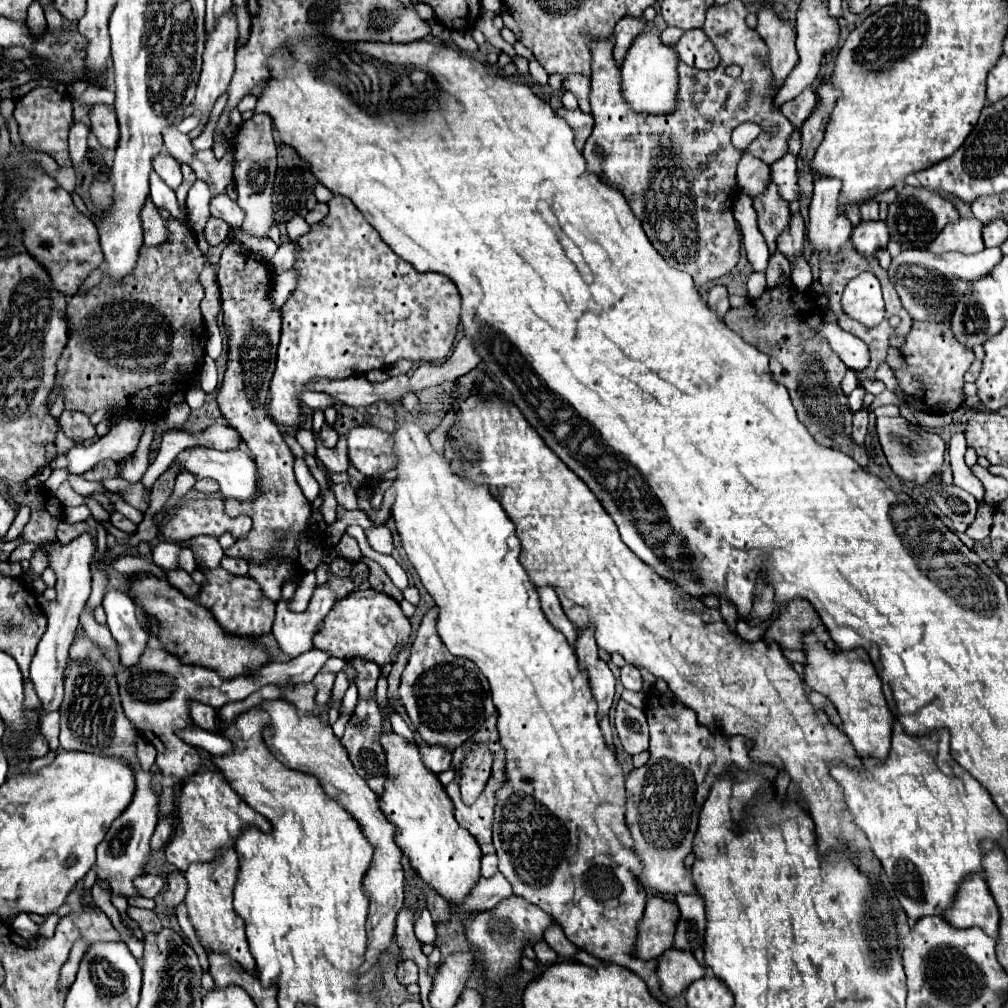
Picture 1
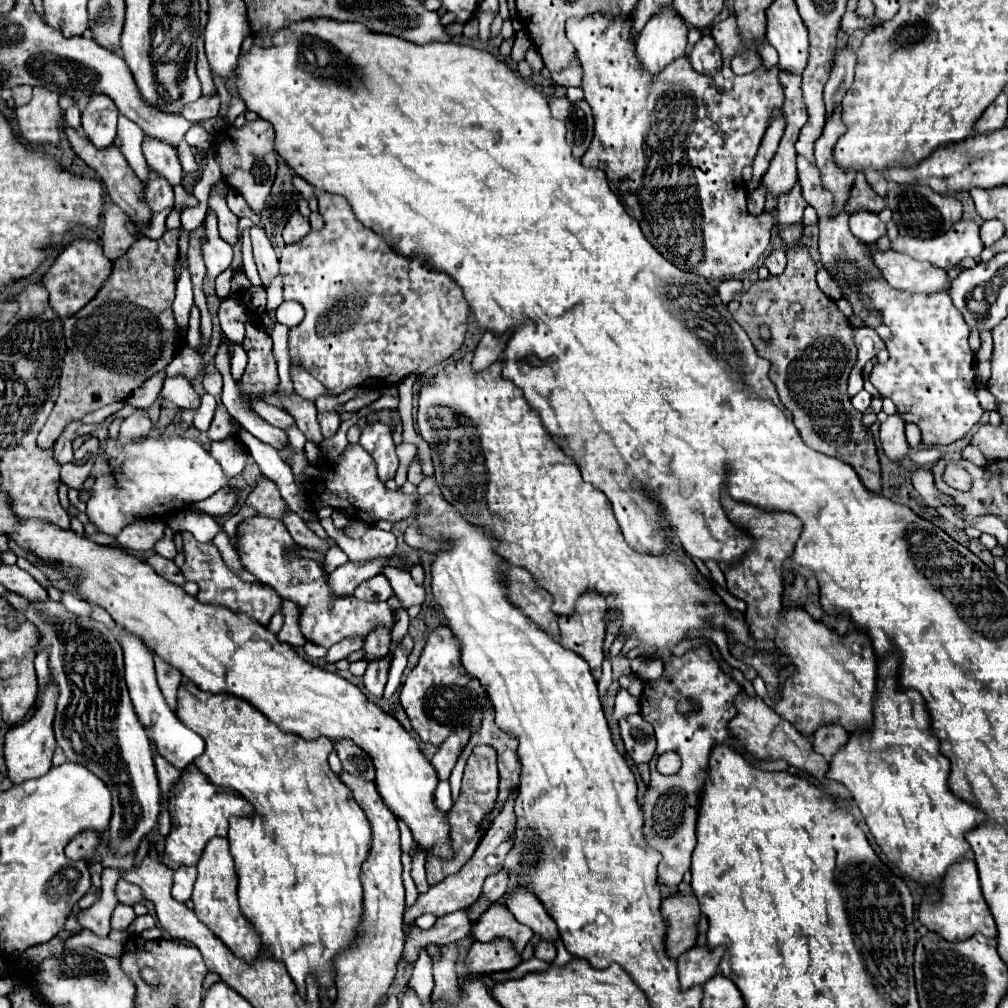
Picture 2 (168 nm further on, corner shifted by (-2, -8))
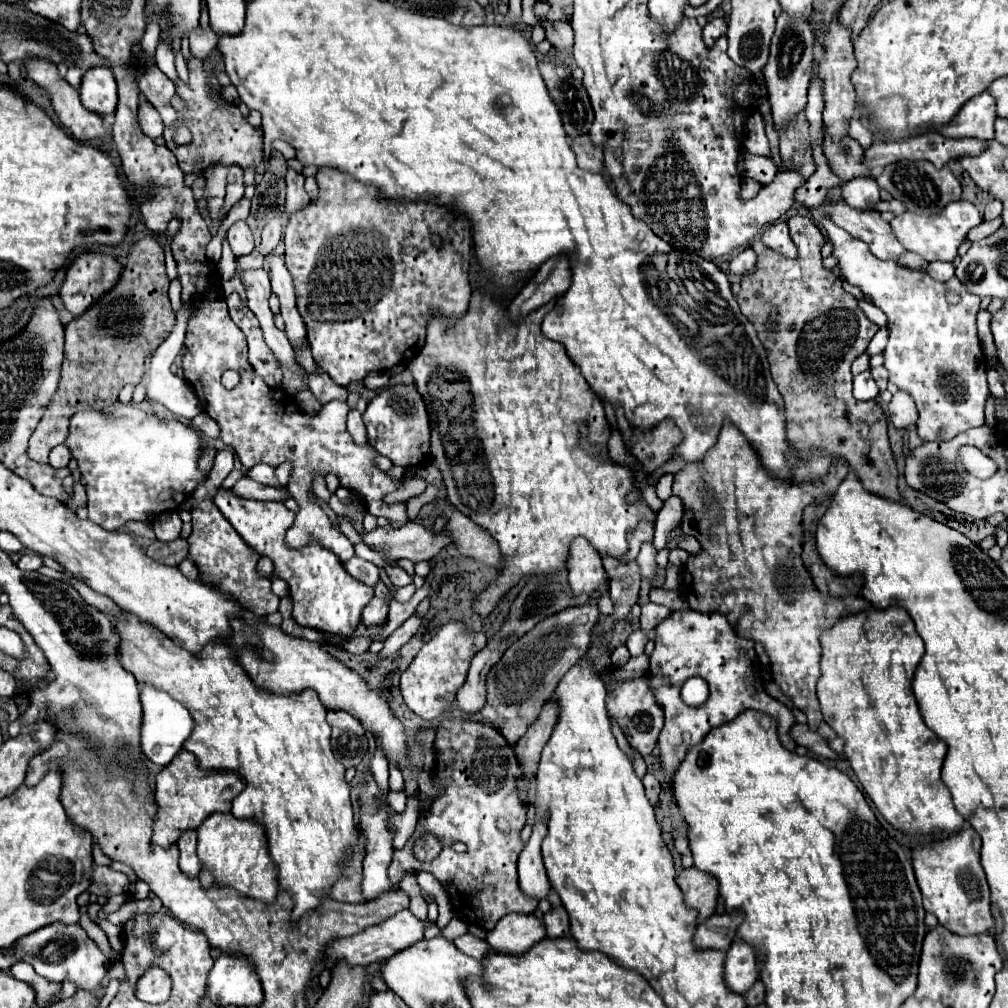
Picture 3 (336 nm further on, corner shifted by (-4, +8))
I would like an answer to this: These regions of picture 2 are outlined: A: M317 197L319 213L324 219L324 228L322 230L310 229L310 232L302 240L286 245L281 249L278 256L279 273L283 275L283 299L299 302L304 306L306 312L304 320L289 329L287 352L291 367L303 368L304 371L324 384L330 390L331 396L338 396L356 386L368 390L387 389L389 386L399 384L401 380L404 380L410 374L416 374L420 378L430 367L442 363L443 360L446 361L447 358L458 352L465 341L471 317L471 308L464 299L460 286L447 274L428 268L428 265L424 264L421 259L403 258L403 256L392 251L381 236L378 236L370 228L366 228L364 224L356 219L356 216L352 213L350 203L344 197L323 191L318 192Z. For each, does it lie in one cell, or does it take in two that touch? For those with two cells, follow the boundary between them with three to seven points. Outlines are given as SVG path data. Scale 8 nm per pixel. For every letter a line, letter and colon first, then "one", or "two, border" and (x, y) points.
A: one

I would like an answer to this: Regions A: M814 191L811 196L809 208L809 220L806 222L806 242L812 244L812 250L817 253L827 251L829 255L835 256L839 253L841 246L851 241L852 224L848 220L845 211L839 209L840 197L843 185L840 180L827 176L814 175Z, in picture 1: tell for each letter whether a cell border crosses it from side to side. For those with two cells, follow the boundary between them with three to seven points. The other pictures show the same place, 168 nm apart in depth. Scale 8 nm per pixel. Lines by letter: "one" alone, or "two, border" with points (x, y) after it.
A: one

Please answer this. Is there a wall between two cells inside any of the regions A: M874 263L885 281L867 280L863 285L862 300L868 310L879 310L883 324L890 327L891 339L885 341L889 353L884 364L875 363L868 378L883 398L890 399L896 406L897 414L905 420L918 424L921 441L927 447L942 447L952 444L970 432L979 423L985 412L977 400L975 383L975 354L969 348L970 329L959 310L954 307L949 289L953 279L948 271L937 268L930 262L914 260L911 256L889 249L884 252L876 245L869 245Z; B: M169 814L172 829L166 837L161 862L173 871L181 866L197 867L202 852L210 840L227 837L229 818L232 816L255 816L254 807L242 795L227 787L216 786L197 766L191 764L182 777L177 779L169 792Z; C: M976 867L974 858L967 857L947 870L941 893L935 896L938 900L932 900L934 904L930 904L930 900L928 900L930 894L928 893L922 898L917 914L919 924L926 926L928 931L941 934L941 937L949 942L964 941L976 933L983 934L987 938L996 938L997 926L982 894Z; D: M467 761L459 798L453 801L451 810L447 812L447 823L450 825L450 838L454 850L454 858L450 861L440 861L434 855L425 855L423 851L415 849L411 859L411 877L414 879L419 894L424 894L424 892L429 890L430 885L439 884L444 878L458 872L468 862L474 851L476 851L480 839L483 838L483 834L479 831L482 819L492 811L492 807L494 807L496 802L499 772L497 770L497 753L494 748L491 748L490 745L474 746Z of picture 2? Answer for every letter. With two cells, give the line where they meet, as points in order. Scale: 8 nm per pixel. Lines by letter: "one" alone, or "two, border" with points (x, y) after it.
A: two, border (884, 282), (914, 294), (948, 291)
B: one
C: one
D: two, border (427, 855), (425, 857), (424, 870), (429, 885)

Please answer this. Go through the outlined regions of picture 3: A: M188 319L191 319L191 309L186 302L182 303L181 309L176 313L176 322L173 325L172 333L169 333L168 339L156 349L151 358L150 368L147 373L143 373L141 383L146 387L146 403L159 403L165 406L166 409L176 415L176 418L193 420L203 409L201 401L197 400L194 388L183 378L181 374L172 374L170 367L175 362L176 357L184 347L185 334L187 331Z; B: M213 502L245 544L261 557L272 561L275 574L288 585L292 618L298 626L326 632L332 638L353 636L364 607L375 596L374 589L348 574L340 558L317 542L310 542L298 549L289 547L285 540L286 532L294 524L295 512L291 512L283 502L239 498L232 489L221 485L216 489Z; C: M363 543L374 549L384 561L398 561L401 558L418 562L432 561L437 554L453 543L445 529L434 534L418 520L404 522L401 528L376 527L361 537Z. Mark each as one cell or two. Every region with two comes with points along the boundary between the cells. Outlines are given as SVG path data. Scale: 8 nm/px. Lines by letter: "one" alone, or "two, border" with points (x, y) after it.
A: one
B: one
C: one

